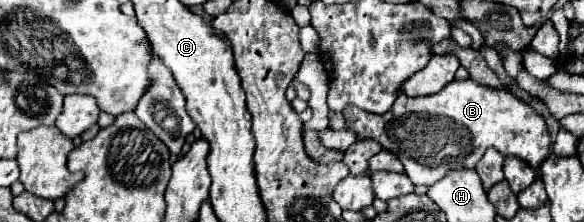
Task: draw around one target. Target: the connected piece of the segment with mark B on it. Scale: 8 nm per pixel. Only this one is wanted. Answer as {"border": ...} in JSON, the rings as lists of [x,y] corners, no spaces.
{"border":[[[453,80],[443,90],[439,90],[439,94],[421,96],[421,98],[409,98],[399,90],[395,106],[391,106],[387,114],[367,114],[365,110],[347,106],[347,110],[343,110],[343,118],[347,130],[357,134],[357,140],[365,138],[377,140],[385,150],[393,152],[401,160],[401,164],[405,166],[405,174],[411,178],[411,182],[423,186],[435,184],[451,168],[459,166],[475,168],[485,150],[491,146],[505,156],[517,156],[529,162],[533,168],[537,168],[549,154],[549,144],[551,144],[545,120],[535,110],[531,110],[525,102],[515,98],[507,88],[479,86],[471,80]]]}

